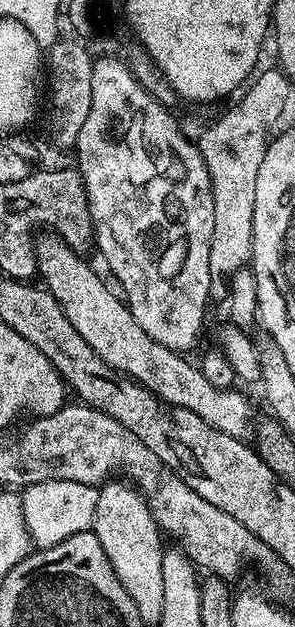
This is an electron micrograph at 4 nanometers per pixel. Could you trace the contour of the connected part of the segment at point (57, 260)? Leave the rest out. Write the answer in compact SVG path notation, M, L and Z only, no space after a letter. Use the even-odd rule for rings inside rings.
M54 233L48 234L50 235L44 239L39 238L36 243L37 274L40 279L42 275L41 282L45 290L56 297L68 321L72 321L76 333L80 333L80 337L84 337L84 341L92 345L94 352L109 367L130 376L141 387L147 387L163 403L171 403L196 413L200 421L208 421L212 429L220 429L220 433L228 437L249 440L256 418L254 419L249 401L238 389L212 385L212 381L208 381L208 377L204 377L201 370L195 364L193 367L186 357L177 351L169 351L164 345L148 337L148 333L144 333L144 329L140 329L140 325L132 317L129 306L117 294L114 296L110 292L109 285L82 260L85 258L67 247L65 239Z

